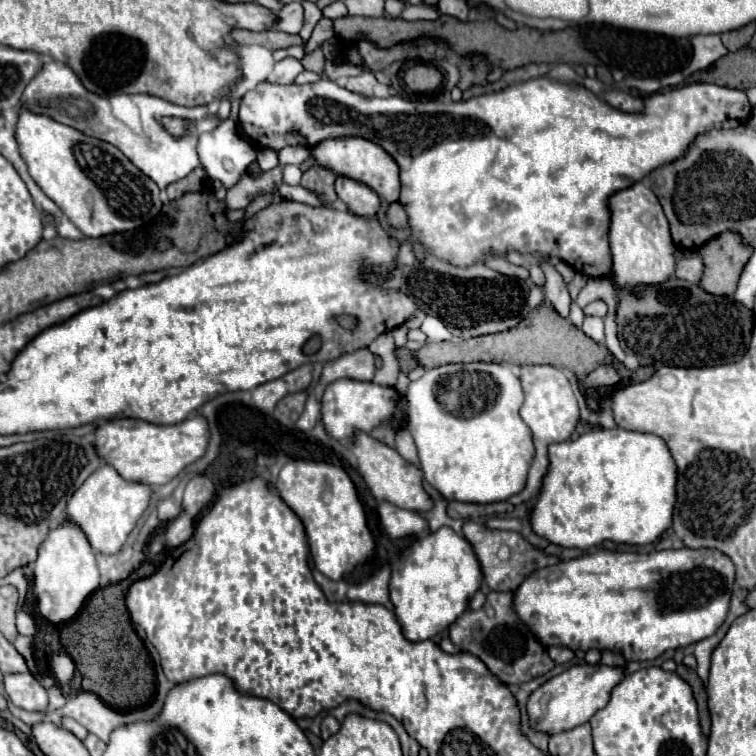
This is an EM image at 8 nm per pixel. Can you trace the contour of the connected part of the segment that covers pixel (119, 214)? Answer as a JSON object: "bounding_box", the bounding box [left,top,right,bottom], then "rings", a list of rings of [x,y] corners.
{"bounding_box":[15,110,161,238],"rings":[[[27,110],[17,114],[15,138],[39,188],[89,238],[141,228],[161,212],[157,184],[143,176],[113,144],[89,138],[79,130]]]}

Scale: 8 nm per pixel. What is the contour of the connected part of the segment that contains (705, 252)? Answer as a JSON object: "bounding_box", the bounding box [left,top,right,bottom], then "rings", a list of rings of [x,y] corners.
{"bounding_box":[699,232,751,296],"rings":[[[723,232],[701,246],[699,256],[705,266],[699,286],[715,296],[731,296],[735,292],[735,274],[739,280],[741,270],[751,256],[751,248],[743,246],[737,234]]]}

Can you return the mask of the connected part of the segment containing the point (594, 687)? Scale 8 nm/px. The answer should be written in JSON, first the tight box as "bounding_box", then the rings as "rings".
{"bounding_box":[527,664,623,736],"rings":[[[581,664],[565,670],[563,674],[547,680],[541,688],[531,692],[527,700],[529,726],[537,732],[545,732],[551,736],[551,732],[565,732],[567,728],[589,722],[589,718],[609,702],[611,690],[615,684],[621,682],[621,678],[623,668],[611,668],[603,664]]]}

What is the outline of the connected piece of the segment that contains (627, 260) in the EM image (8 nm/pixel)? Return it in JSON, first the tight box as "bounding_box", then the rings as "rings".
{"bounding_box":[609,182,675,288],"rings":[[[635,182],[629,188],[623,188],[613,196],[609,196],[609,212],[611,212],[609,246],[613,256],[615,282],[625,288],[633,288],[635,284],[665,282],[675,270],[675,258],[673,258],[675,244],[671,240],[667,218],[661,210],[657,196],[643,182]]]}

